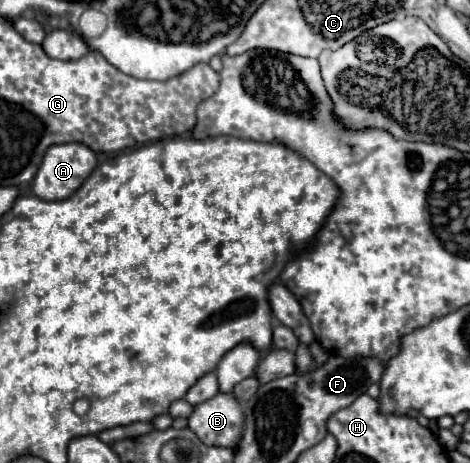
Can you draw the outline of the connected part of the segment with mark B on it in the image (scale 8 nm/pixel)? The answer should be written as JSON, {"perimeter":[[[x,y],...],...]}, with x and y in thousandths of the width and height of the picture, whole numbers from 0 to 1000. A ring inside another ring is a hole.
{"perimeter":[[[489,849],[421,870],[400,901],[400,922],[434,961],[502,965],[515,944],[515,879]]]}

